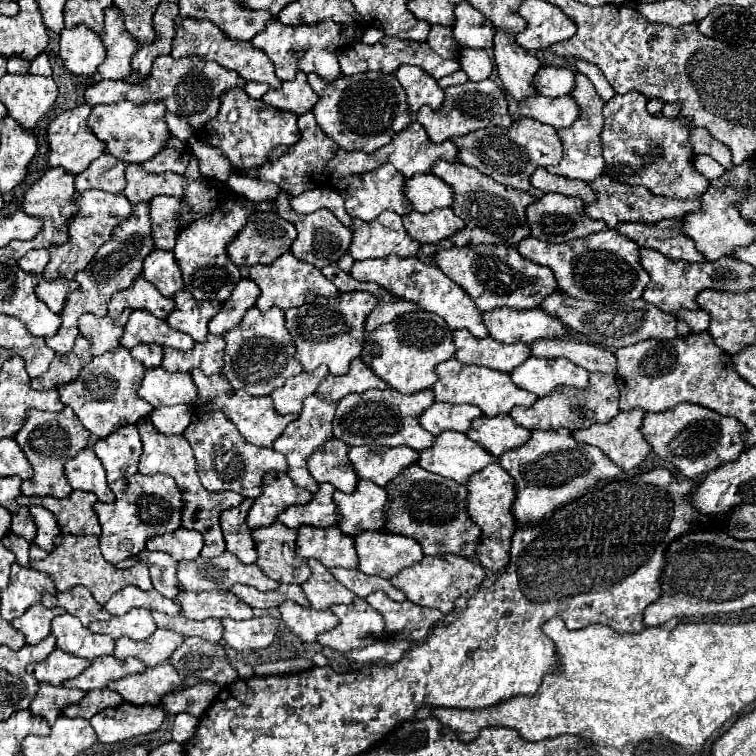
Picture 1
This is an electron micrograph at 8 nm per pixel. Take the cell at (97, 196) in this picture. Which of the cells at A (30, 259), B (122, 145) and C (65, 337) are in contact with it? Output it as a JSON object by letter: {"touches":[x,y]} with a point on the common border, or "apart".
{"A":{"touches":[47,263]},"B":"apart","C":{"touches":[104,242]}}

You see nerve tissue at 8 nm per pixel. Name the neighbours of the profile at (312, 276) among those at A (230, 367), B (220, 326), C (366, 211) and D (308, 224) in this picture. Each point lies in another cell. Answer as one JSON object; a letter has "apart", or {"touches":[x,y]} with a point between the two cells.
{"A":{"touches":[269,309]},"B":{"touches":[258,287]},"C":"apart","D":{"touches":[304,260]}}

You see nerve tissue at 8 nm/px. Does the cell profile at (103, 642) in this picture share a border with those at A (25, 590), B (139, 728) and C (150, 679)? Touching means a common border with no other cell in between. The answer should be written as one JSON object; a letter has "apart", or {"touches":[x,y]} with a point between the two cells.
{"A":"apart","B":"apart","C":"apart"}

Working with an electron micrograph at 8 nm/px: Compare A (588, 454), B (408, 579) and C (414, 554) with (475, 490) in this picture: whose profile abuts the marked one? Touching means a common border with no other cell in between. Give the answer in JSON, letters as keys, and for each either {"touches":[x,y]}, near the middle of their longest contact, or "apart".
{"A":{"touches":[516,491]},"B":{"touches":[481,565]},"C":"apart"}

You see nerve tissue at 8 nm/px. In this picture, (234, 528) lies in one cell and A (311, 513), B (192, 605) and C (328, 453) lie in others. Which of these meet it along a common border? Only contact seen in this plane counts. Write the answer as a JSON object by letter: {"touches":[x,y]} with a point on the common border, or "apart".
{"A":"apart","B":"apart","C":"apart"}

